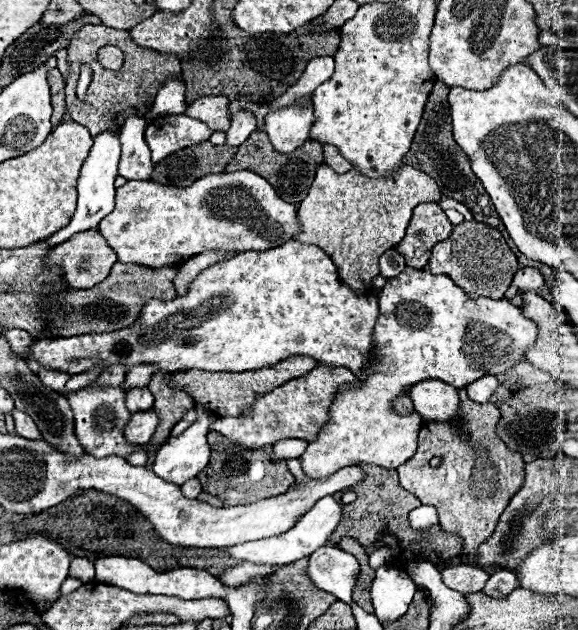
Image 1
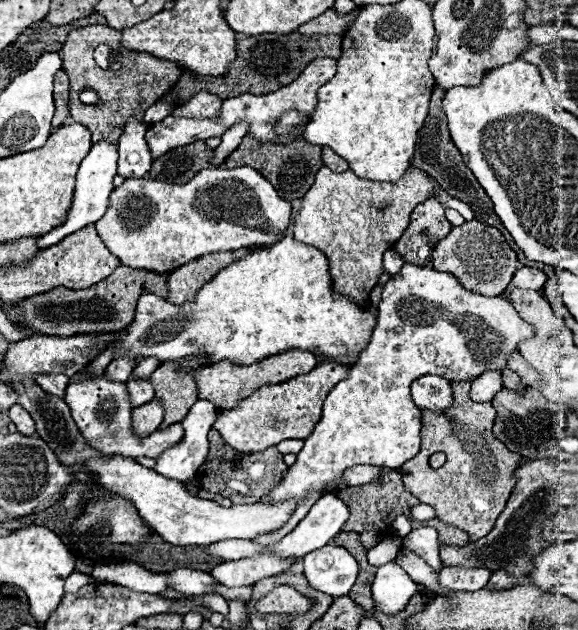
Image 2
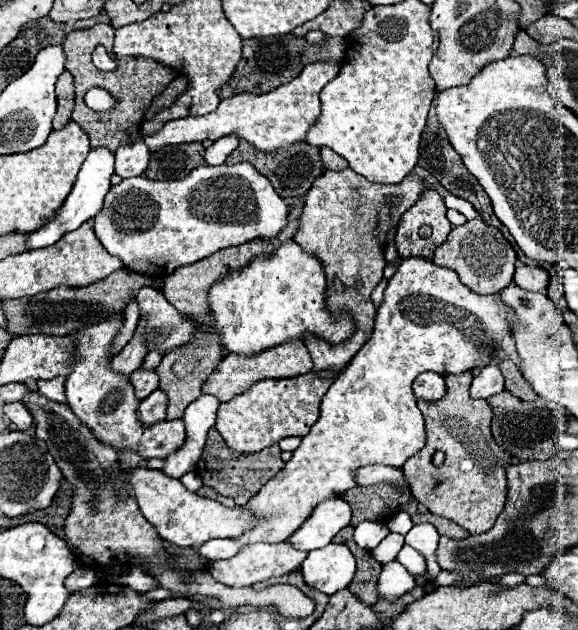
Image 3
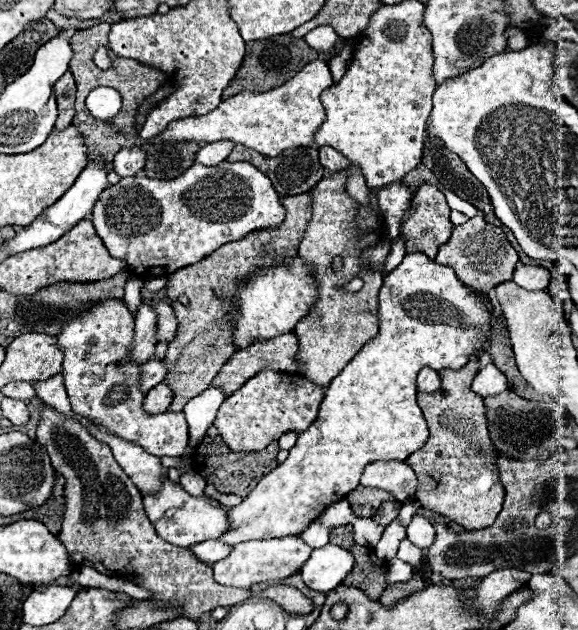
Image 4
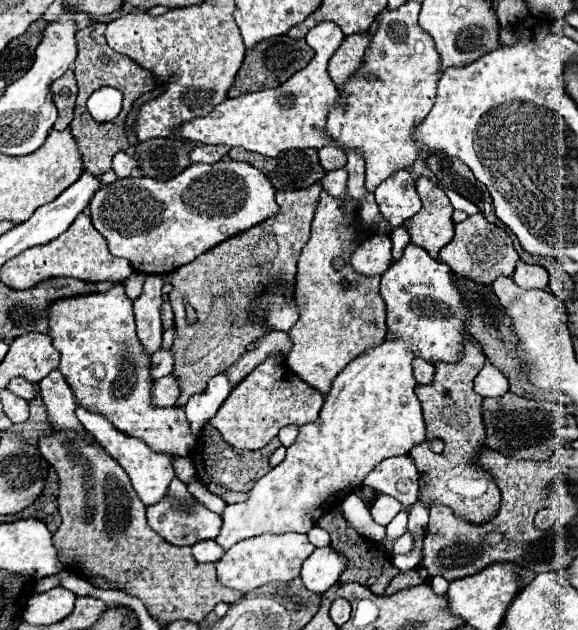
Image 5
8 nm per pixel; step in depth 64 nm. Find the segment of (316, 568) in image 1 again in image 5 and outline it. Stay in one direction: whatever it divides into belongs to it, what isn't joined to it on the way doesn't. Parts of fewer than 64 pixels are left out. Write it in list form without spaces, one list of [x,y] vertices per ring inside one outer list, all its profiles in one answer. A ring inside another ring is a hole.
[[[332,546],[316,548],[312,556],[306,558],[300,578],[308,590],[316,594],[324,594],[340,580],[346,566],[348,566],[348,558],[336,552]]]

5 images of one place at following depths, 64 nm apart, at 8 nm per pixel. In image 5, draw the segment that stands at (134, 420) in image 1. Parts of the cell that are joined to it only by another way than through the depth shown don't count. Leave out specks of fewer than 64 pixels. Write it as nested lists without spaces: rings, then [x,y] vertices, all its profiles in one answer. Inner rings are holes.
[[[170,374],[166,378],[160,378],[154,382],[152,386],[152,404],[156,408],[166,408],[166,406],[174,406],[176,398],[178,398],[178,382],[176,378]]]

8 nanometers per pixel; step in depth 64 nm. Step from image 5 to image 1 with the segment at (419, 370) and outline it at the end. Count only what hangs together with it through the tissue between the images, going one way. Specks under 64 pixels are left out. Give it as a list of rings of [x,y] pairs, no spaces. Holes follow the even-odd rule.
[[[424,380],[412,386],[410,396],[420,418],[432,422],[452,422],[460,418],[460,396],[458,388],[438,380]]]

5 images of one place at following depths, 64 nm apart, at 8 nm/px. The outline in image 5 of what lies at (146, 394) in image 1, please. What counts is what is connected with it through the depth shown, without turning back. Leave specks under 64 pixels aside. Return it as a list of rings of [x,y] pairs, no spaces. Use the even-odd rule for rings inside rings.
[[[158,350],[156,354],[152,354],[152,366],[150,366],[152,382],[168,376],[172,372],[172,364],[174,364],[174,360],[172,360],[170,350]]]

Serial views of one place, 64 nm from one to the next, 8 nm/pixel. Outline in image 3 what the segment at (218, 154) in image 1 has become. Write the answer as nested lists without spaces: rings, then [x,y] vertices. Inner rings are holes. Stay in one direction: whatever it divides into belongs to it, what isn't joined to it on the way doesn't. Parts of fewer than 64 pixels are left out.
[[[200,142],[192,144],[172,144],[166,150],[152,152],[150,166],[144,172],[150,180],[180,180],[186,178],[196,166],[204,166],[204,146]]]

